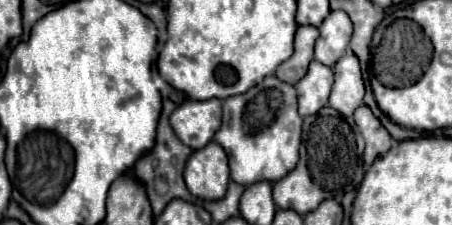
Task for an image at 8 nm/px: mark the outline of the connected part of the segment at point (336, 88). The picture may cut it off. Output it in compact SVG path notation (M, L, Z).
M345 53L333 67L335 83L331 89L329 105L335 107L343 117L351 117L357 107L363 105L363 77L359 69L359 59L353 53Z

